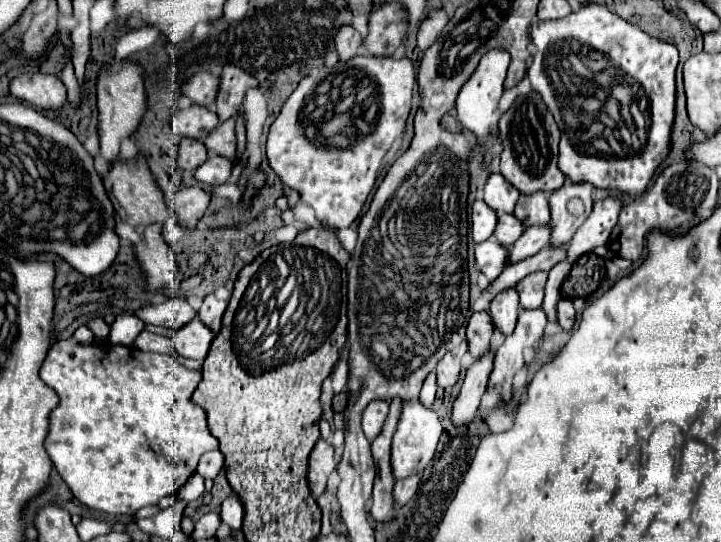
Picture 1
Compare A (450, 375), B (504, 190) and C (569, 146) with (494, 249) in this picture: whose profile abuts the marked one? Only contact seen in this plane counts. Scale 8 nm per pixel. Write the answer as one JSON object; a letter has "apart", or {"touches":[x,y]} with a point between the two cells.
{"A":"apart","B":"apart","C":"apart"}

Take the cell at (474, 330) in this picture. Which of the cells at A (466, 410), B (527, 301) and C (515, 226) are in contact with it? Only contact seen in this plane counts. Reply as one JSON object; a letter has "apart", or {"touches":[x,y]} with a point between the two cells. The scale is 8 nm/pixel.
{"A":{"touches":[484,354]},"B":"apart","C":"apart"}

